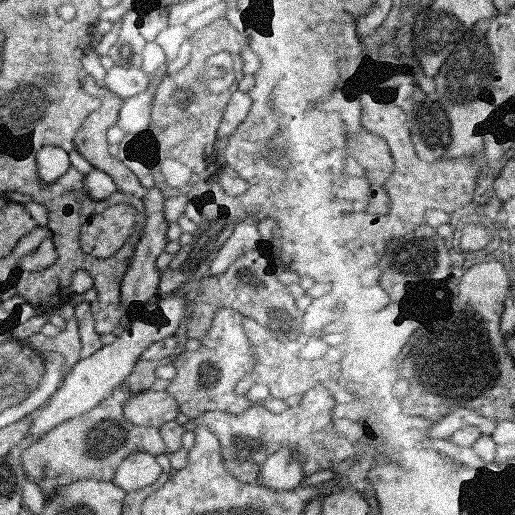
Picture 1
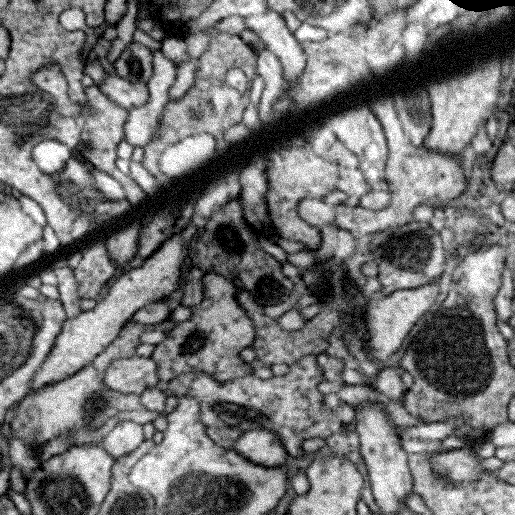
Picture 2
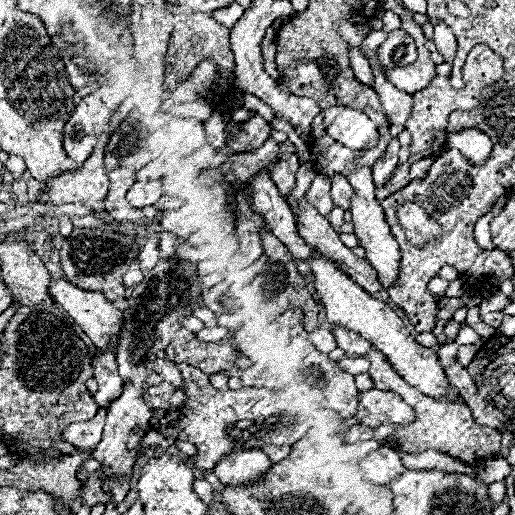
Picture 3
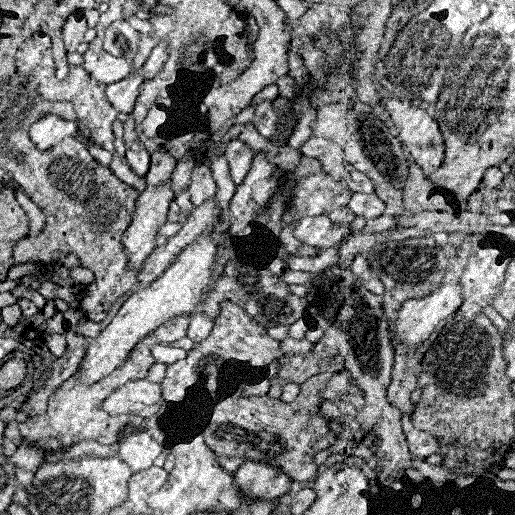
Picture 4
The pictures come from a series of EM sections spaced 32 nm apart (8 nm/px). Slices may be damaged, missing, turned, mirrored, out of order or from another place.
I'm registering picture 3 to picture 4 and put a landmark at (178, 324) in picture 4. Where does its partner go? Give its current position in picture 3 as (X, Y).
(342, 334)

